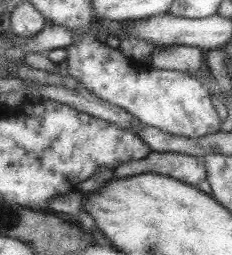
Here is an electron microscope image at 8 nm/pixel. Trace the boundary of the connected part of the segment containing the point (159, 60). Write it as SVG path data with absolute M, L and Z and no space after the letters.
M173 45L164 50L153 50L150 66L161 70L178 70L193 74L203 64L203 52L196 46Z

